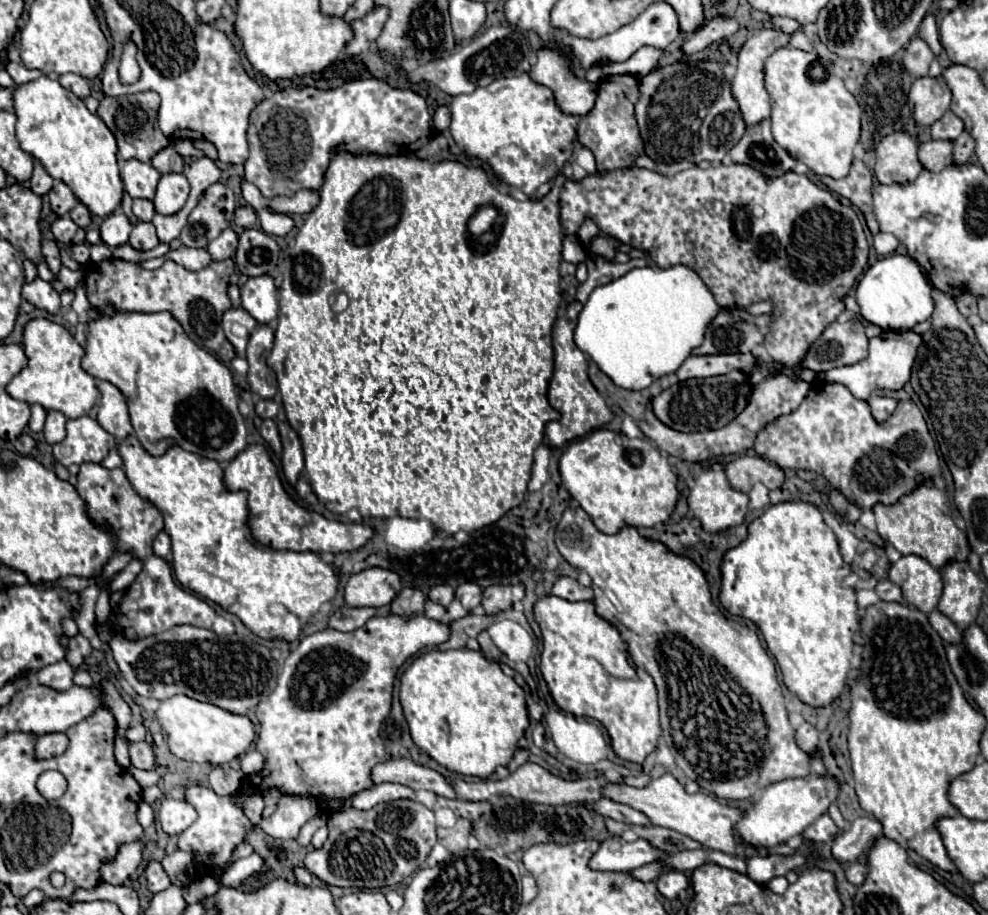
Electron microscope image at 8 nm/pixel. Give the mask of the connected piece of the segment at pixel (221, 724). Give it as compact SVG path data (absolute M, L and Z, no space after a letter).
M175 695L171 699L161 701L161 707L155 717L167 733L171 753L185 761L227 765L239 759L257 739L255 725L247 715L235 715L217 705L195 701L187 695Z

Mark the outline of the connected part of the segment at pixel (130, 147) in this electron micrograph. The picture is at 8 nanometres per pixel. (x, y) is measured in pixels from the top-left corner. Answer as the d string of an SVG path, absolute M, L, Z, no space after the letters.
M153 91L121 95L121 97L105 97L99 103L97 115L105 121L105 125L115 135L117 145L119 145L119 159L121 161L125 161L125 159L149 161L159 149L169 145L169 139L159 131L159 125L157 125L159 103L161 103L161 99Z

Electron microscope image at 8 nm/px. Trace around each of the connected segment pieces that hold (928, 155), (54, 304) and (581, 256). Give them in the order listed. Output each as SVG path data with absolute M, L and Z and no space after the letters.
M927 141L921 143L919 161L929 171L941 171L953 163L953 141Z
M33 279L31 283L23 285L23 299L27 299L29 303L33 303L39 309L47 309L49 313L57 313L61 307L59 301L59 293L53 289L53 285L49 281L43 279Z
M577 235L565 237L565 241L563 241L563 259L569 261L569 263L575 263L575 265L587 259L587 249L583 247L583 243L579 241Z

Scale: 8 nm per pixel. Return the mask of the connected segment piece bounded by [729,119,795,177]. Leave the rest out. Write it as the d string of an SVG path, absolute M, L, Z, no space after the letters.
M769 119L755 123L755 127L747 127L745 135L729 155L735 163L751 165L767 177L779 177L795 167L795 159L775 143Z

